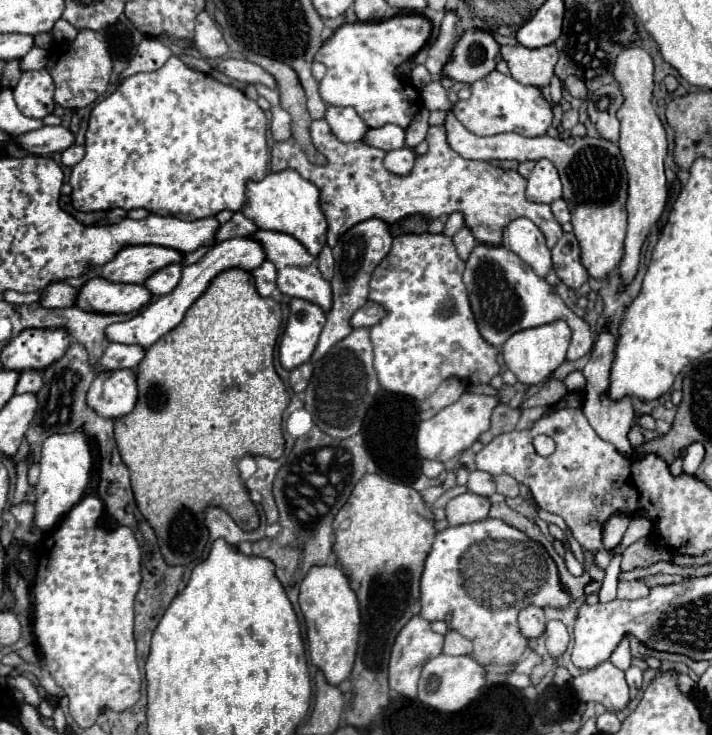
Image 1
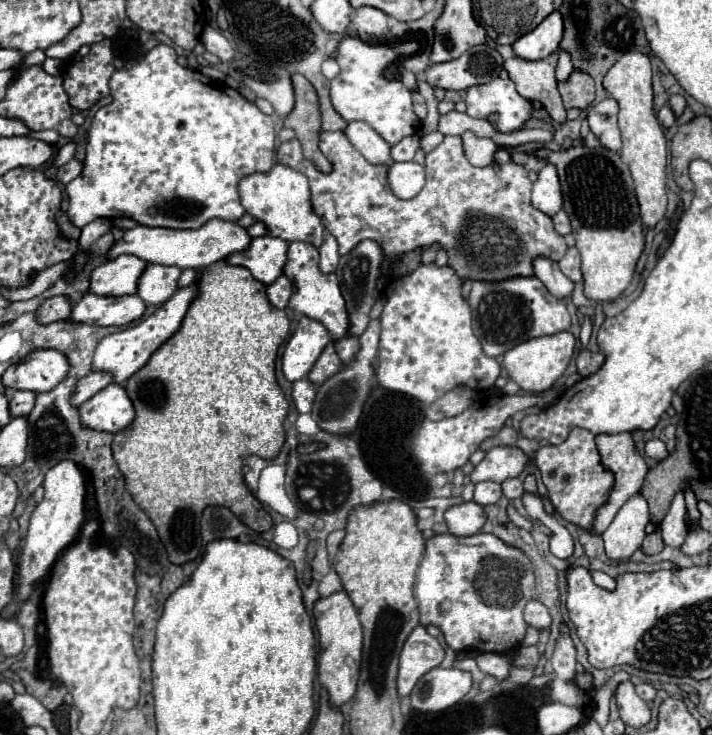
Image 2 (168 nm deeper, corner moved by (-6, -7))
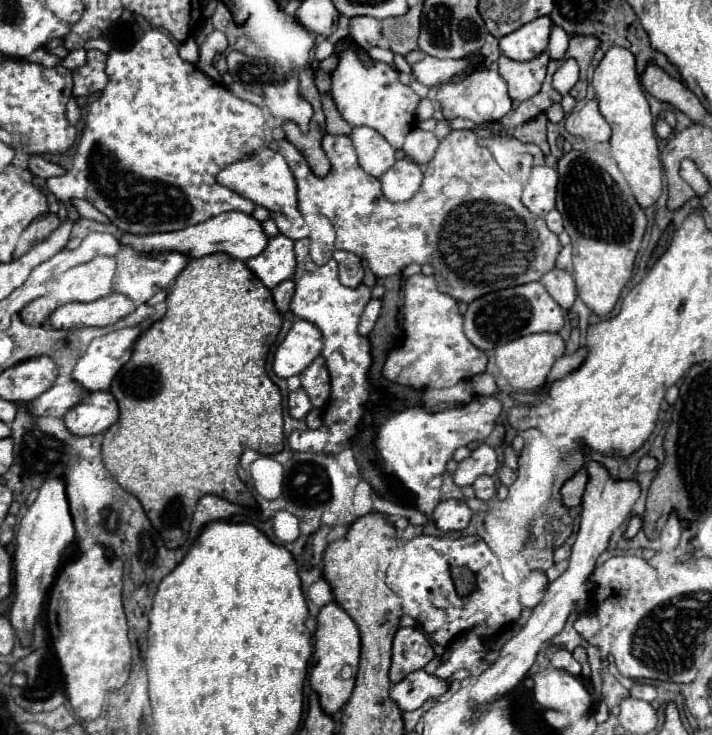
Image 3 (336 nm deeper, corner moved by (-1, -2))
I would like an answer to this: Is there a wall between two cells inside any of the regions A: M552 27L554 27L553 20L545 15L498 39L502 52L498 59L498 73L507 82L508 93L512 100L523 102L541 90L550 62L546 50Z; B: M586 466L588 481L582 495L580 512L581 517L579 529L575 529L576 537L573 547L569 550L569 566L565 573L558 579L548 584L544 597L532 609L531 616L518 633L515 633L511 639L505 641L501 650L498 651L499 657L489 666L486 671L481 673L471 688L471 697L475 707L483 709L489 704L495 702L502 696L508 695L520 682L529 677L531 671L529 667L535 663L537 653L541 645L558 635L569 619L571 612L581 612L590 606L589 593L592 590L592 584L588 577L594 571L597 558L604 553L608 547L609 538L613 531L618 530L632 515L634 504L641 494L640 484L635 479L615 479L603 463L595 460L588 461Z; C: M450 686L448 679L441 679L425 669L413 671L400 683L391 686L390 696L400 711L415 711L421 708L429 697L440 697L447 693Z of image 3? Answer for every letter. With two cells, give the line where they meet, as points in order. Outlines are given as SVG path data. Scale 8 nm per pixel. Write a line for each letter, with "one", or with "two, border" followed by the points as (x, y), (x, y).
A: two, border (545, 52), (543, 51), (529, 60), (522, 61), (514, 60), (501, 54)
B: one
C: one

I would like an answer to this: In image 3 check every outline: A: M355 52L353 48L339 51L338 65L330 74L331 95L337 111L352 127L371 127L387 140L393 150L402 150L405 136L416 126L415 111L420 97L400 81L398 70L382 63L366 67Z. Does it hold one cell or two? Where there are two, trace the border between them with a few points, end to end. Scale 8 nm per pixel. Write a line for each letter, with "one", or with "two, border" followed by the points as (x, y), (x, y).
A: one

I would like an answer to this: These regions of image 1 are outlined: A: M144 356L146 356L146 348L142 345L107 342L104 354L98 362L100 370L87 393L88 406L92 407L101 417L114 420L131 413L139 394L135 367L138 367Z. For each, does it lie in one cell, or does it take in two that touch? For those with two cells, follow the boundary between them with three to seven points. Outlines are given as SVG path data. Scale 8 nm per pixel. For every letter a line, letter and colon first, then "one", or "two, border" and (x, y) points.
A: two, border (100, 369), (131, 368), (134, 370)

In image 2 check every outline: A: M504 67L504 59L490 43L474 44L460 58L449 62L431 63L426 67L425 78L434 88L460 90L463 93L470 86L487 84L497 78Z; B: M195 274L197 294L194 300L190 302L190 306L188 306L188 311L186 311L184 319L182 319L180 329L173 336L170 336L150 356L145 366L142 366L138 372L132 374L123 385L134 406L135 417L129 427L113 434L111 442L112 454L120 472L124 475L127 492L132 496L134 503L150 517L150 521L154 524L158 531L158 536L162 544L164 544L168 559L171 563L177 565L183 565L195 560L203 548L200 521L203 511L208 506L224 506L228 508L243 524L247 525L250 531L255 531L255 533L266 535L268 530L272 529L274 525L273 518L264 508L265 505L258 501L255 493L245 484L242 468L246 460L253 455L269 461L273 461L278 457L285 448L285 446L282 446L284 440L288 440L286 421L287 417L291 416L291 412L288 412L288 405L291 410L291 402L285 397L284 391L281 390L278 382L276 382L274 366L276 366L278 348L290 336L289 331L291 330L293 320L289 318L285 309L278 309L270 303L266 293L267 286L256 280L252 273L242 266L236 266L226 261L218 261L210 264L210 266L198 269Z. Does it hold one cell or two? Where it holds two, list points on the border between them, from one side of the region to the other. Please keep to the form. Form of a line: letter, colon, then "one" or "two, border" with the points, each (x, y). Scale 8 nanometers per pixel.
A: one
B: one

